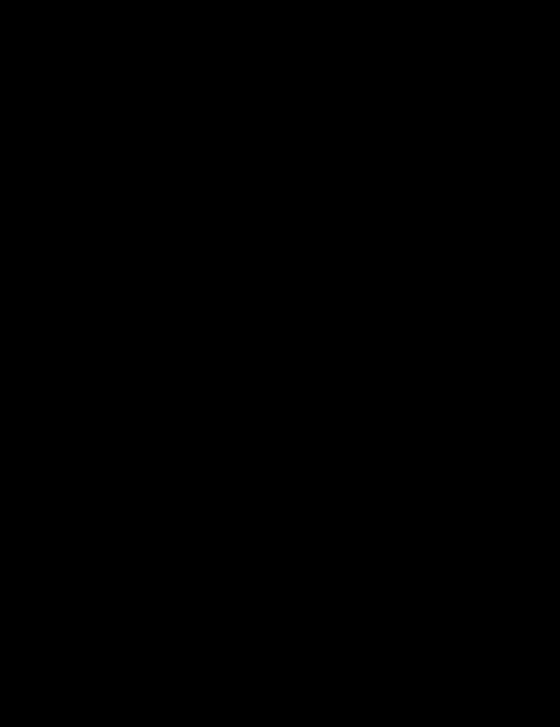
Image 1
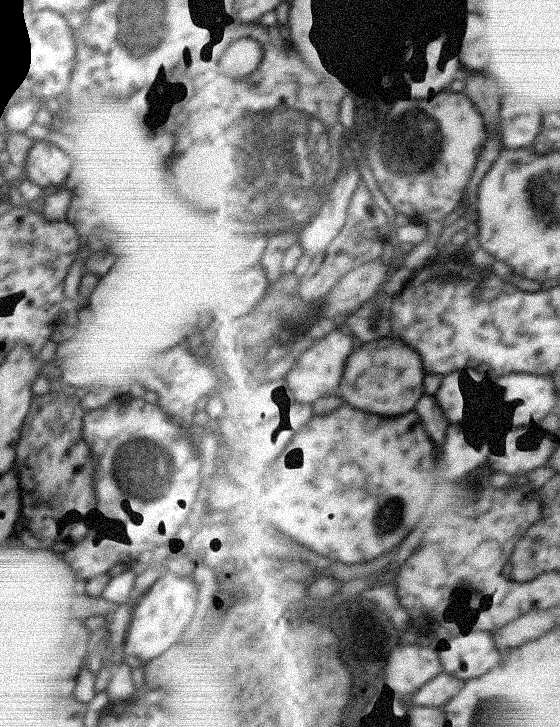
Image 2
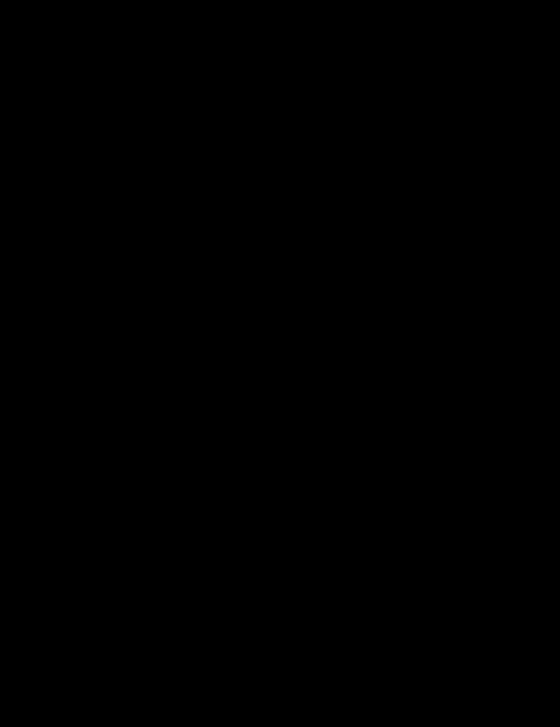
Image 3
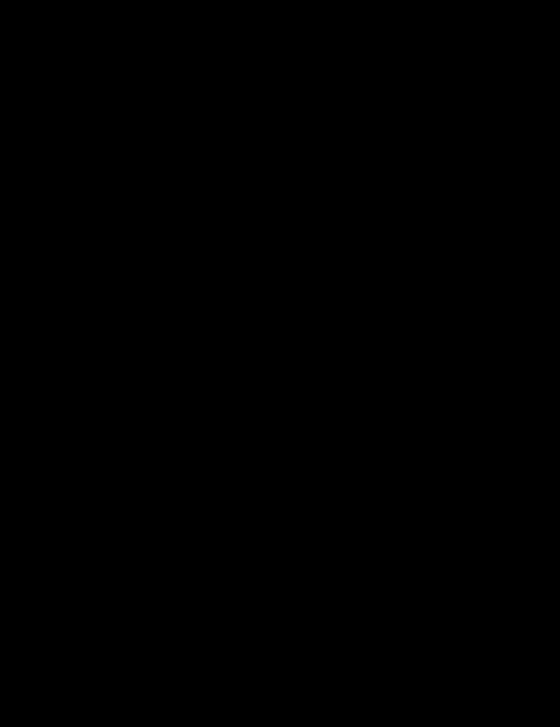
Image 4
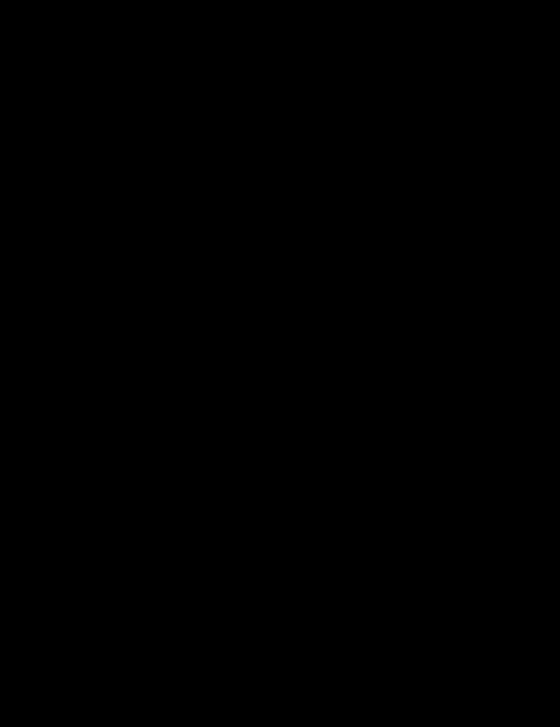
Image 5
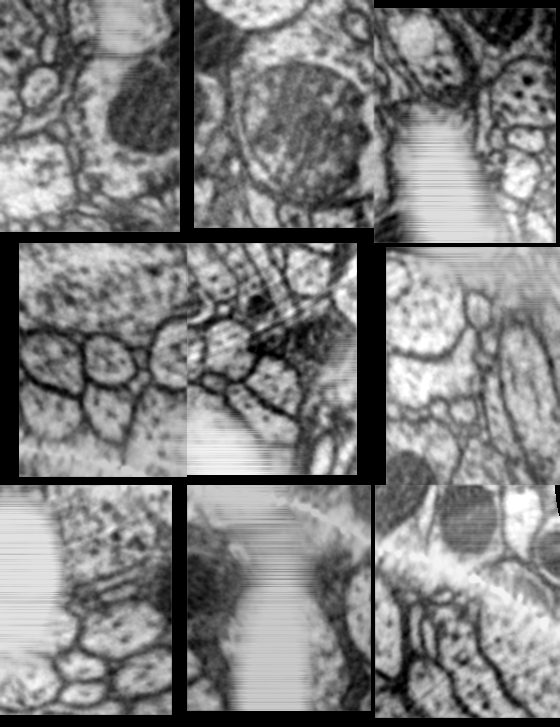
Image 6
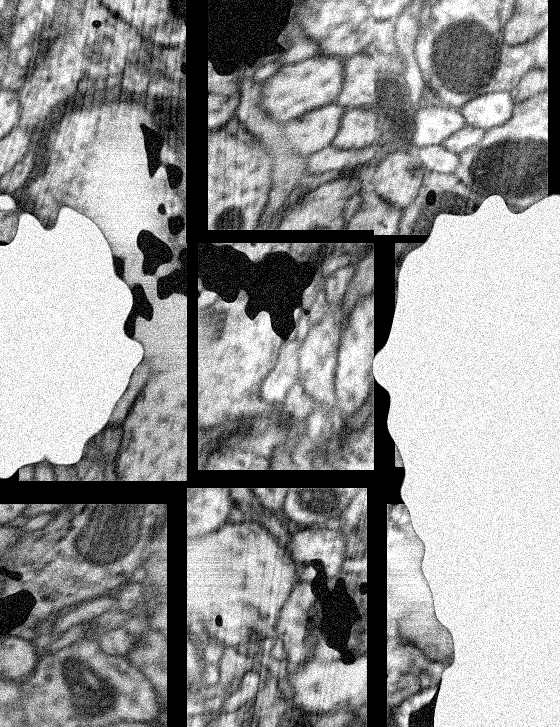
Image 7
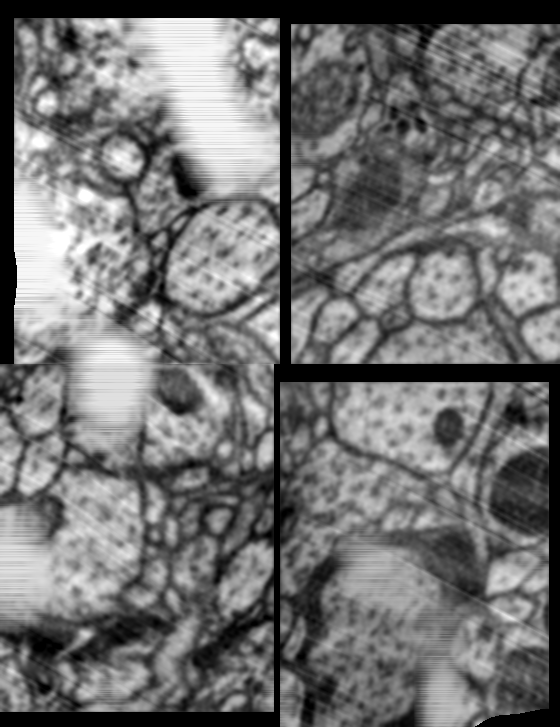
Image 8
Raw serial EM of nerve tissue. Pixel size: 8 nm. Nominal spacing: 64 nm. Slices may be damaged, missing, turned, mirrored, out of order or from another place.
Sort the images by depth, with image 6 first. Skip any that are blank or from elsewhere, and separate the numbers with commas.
6, 2, 7, 8

